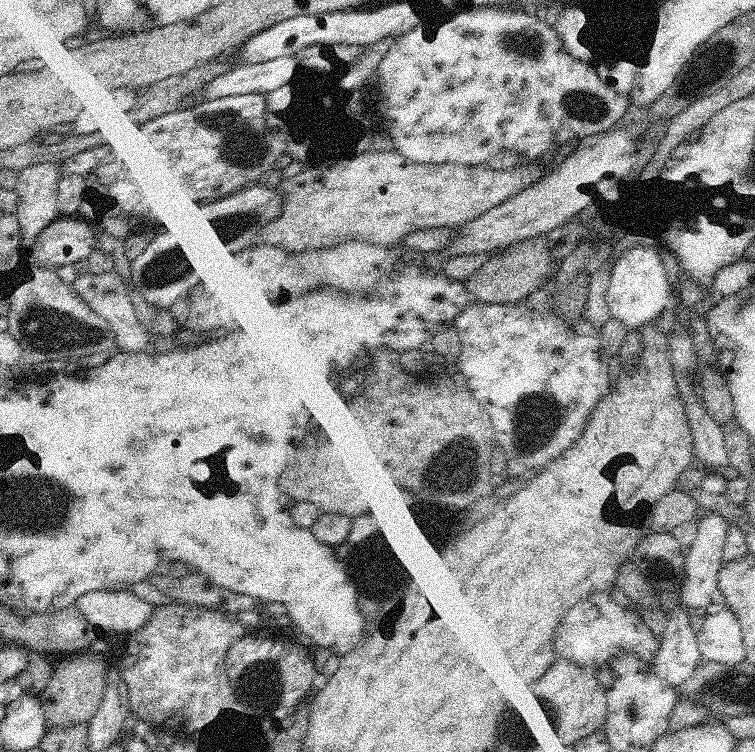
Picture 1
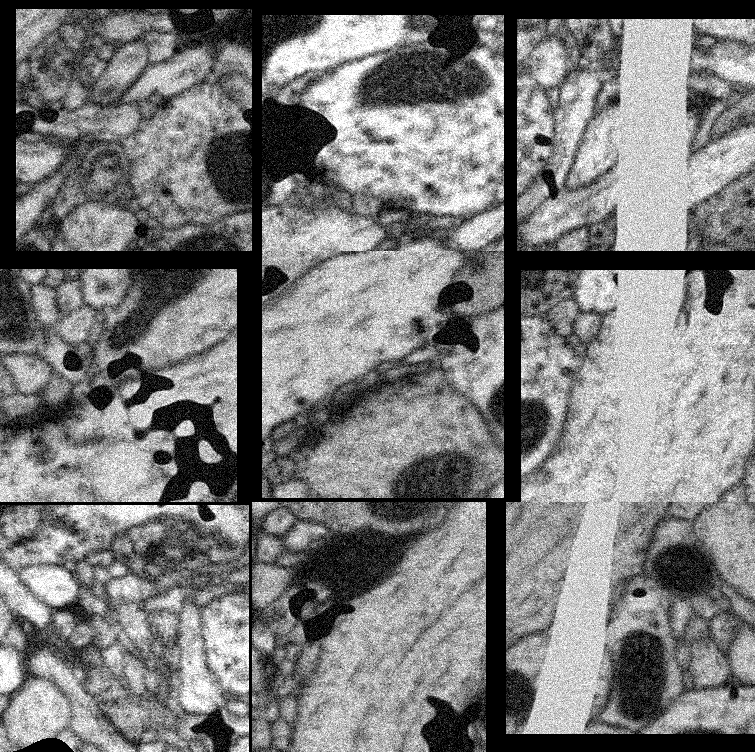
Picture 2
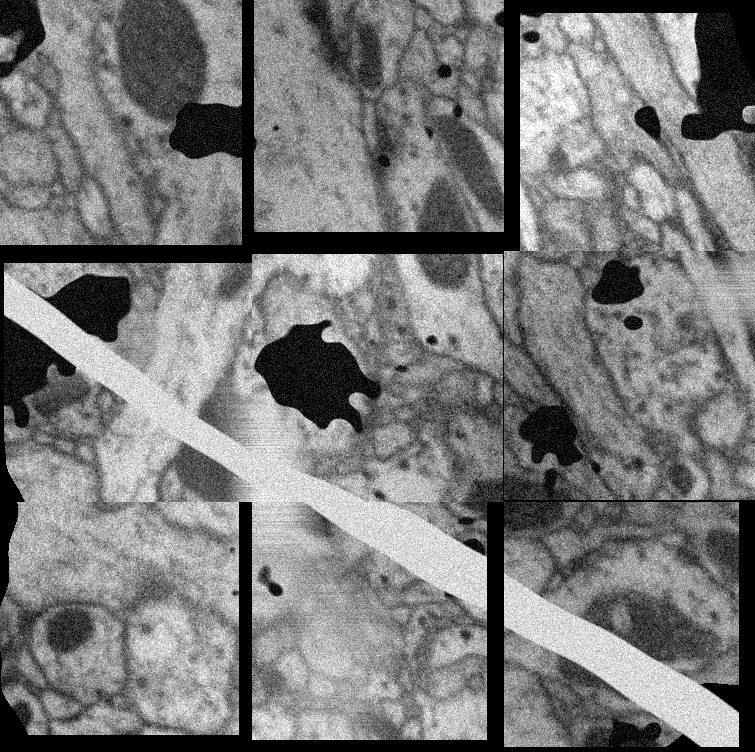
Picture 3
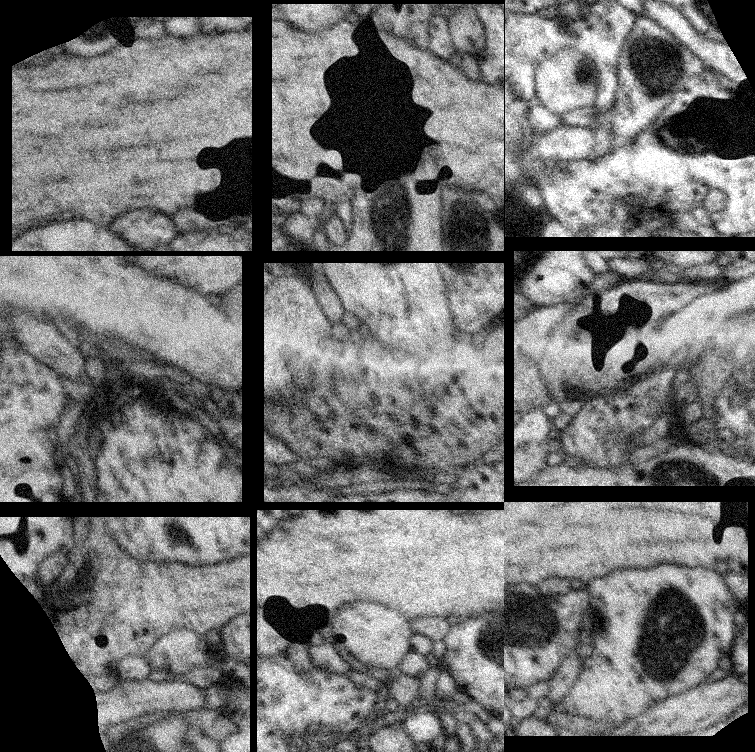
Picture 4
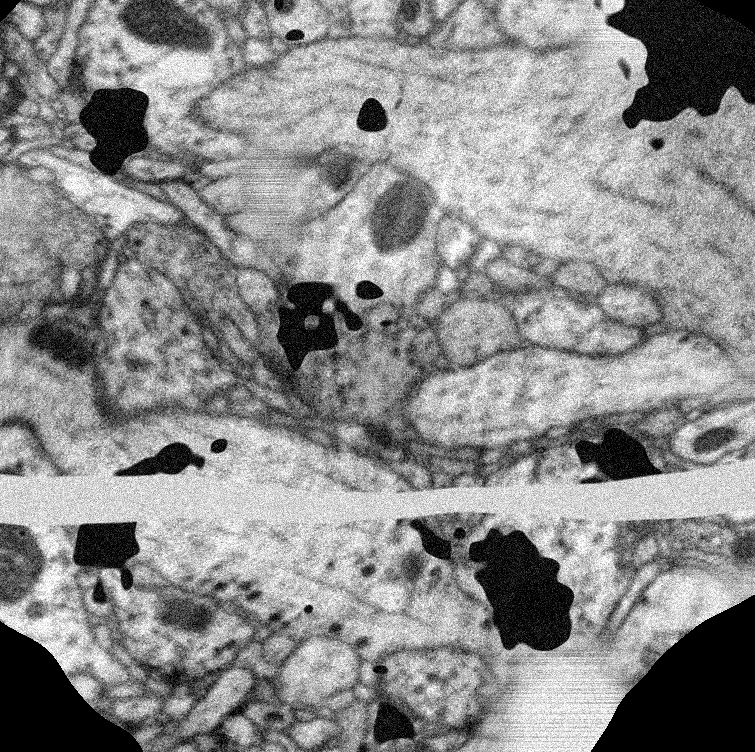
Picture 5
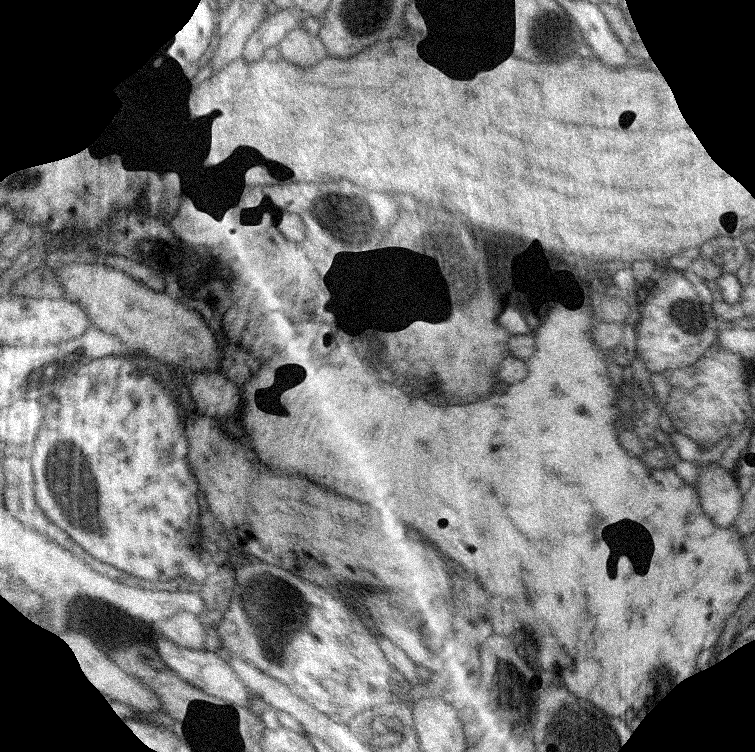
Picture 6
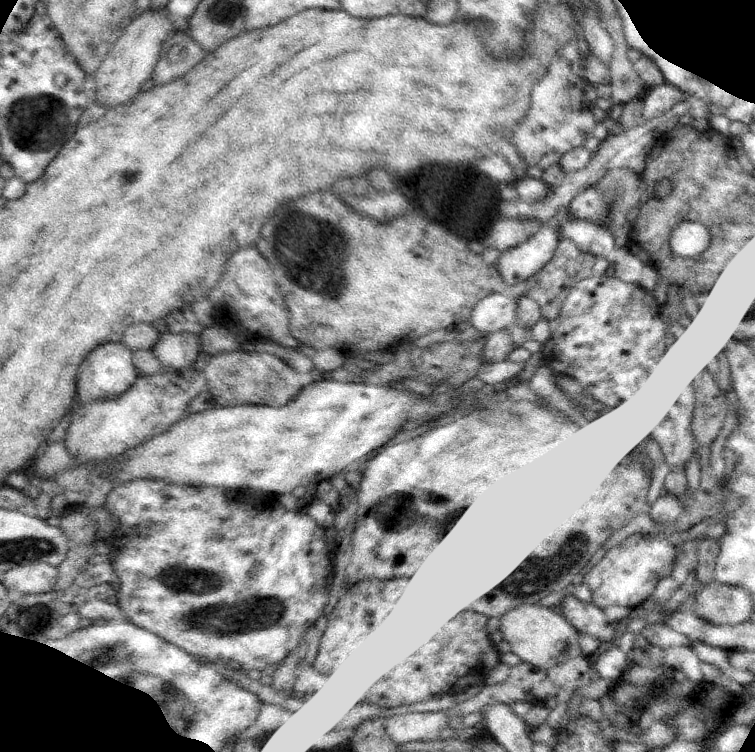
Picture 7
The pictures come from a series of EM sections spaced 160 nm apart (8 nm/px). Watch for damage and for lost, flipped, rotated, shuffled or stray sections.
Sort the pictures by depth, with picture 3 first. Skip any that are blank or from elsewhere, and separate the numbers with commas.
3, 1, 6, 2, 7, 5, 4

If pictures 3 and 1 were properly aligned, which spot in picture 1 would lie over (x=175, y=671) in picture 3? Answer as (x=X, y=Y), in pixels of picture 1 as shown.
(x=610, y=637)

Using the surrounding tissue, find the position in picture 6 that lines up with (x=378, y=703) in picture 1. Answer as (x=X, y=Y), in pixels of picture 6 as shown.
(x=620, y=197)

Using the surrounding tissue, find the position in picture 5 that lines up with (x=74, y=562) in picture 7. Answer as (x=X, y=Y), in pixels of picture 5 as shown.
(x=693, y=458)

